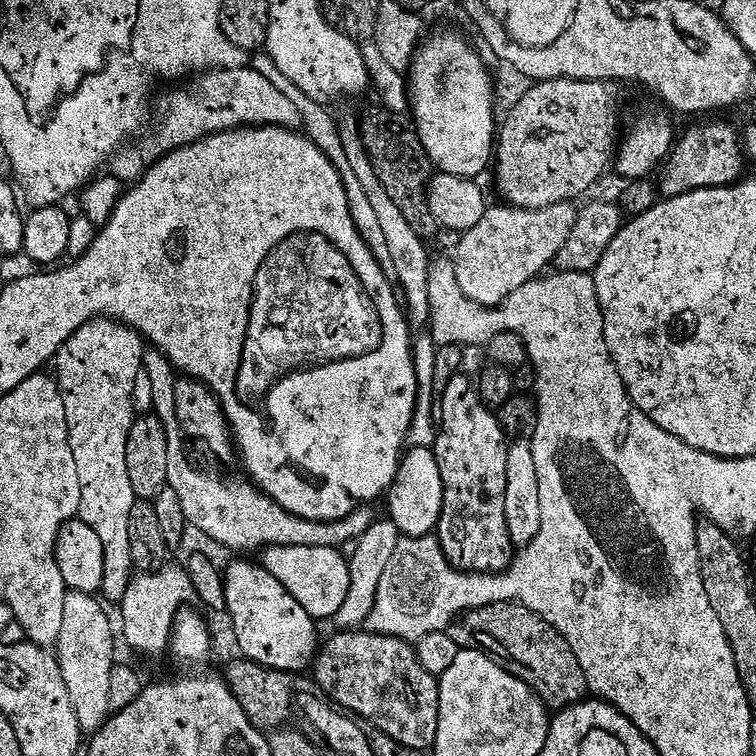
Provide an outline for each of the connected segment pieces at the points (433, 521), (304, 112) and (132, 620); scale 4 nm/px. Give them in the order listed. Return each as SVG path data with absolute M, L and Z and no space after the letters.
M409 447L400 461L398 474L386 493L387 519L392 520L401 537L422 538L433 535L442 514L443 497L442 474L438 470L435 451L431 447Z
M266 50L253 52L249 55L249 68L257 71L258 74L262 75L262 78L269 79L293 103L294 108L300 116L301 129L305 136L307 136L308 140L314 142L326 154L326 158L330 159L331 164L339 170L339 176L342 178L343 186L346 190L347 202L350 203L351 217L363 241L370 246L371 253L374 254L375 260L382 266L383 272L387 274L388 278L391 280L395 279L394 262L391 259L390 249L387 248L386 238L383 235L382 229L379 227L378 217L376 217L375 211L371 208L371 203L367 200L367 195L364 193L363 187L359 184L359 179L355 175L354 170L351 169L350 162L347 161L345 147L342 146L342 138L339 132L339 123L335 115L332 116L328 112L325 103L310 98L308 94L303 93L298 86L295 86L294 82L290 78L287 78L286 74L282 73L282 70L278 69L278 66L275 65L274 60L270 58Z
M165 566L160 572L145 572L137 575L130 582L130 586L126 590L126 598L118 605L120 612L120 620L118 616L118 624L124 627L124 636L122 632L122 640L129 644L136 652L141 652L144 656L156 656L159 652L166 652L169 649L172 638L172 625L175 624L177 616L185 611L186 606L193 603L194 593L192 591L192 583L188 581L187 571L180 572L173 566Z

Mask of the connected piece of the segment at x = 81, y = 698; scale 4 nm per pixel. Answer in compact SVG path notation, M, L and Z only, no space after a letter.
M69 591L66 594L66 602L62 609L62 634L58 638L58 642L54 645L54 655L57 660L60 661L60 669L62 670L62 678L66 682L66 694L70 694L70 706L74 706L74 718L78 718L78 726L81 733L95 734L100 731L100 728L109 718L111 706L110 706L110 674L112 673L114 665L117 663L118 657L116 657L116 640L118 644L118 636L112 633L112 624L114 628L114 620L108 617L108 612L99 604L97 597L90 593L80 593Z

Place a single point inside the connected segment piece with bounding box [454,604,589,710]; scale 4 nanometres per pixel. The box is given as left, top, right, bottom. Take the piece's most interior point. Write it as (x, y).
(530, 649)

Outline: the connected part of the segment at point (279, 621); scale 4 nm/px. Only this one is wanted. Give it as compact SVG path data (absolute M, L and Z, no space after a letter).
M236 558L228 568L225 567L224 573L224 590L226 592L226 612L230 614L232 620L232 630L236 642L241 650L239 652L245 659L252 660L256 664L262 665L269 671L286 672L297 674L308 667L315 661L320 641L318 642L318 624L312 619L312 616L302 609L302 606L290 597L289 591L286 590L278 578L274 578L269 571L263 568L263 565L254 565L246 562L244 558Z

